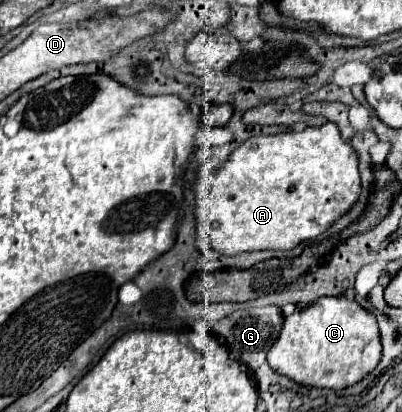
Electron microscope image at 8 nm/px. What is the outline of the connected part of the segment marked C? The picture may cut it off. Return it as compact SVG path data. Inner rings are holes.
M324 296L284 320L268 364L302 386L340 390L364 380L380 362L380 334L374 314L344 296Z

